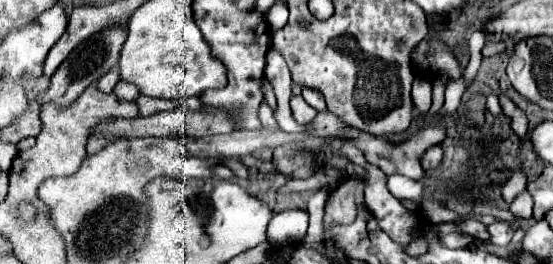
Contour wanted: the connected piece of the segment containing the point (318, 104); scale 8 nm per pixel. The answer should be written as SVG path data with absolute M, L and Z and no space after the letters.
M303 87L301 95L317 112L322 112L327 109L325 100L320 92Z

